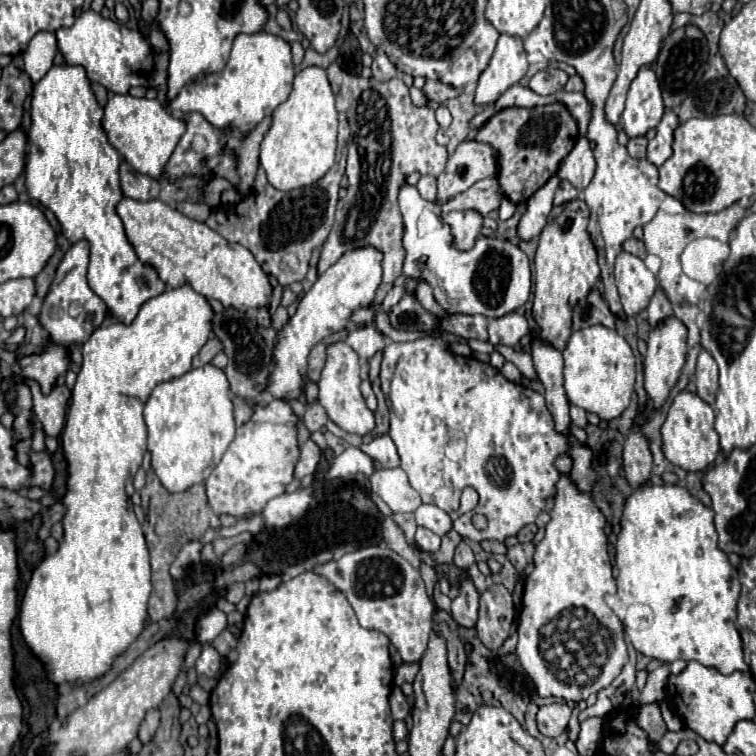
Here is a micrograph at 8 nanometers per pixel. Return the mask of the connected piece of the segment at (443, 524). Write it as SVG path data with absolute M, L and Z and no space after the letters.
M421 504L415 510L415 520L417 520L419 526L425 526L425 528L433 530L439 536L443 536L445 532L449 532L449 528L451 528L449 514L443 512L441 508L433 506L433 504Z

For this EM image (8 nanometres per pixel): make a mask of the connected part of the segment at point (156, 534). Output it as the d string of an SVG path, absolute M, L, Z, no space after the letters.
M153 472L147 474L147 484L139 492L143 498L143 508L145 508L145 532L147 532L147 546L151 552L151 572L153 572L153 592L149 598L149 618L153 622L159 622L167 616L173 614L177 594L173 586L173 578L169 574L169 566L175 560L181 544L199 540L211 526L209 518L215 518L215 530L219 528L219 518L213 514L213 510L207 504L207 496L203 486L193 486L187 492L181 494L171 494L167 492L157 476Z

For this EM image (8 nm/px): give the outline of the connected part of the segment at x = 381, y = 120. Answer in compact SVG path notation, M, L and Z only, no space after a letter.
M335 62L327 68L327 76L331 82L331 88L337 98L337 110L345 112L351 128L351 140L349 140L349 154L347 154L347 196L339 200L337 204L337 214L335 214L335 224L321 248L321 258L317 264L317 270L323 272L329 266L333 266L345 252L363 248L363 246L373 246L383 254L381 266L383 266L383 282L395 282L397 276L401 274L403 268L403 258L405 250L401 248L401 212L399 212L399 186L401 182L411 174L411 172L421 172L421 174L431 174L437 176L443 172L445 162L447 162L447 150L445 146L439 146L435 142L435 134L439 130L439 124L435 120L435 110L433 108L417 108L413 106L409 98L409 88L405 82L397 76L387 82L379 82L373 78L361 78L343 72Z

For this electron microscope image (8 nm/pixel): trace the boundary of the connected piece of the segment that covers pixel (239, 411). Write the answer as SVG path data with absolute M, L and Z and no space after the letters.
M239 396L233 398L233 404L235 404L235 424L241 426L241 424L245 424L245 420L249 420L249 416L253 414L253 408Z

